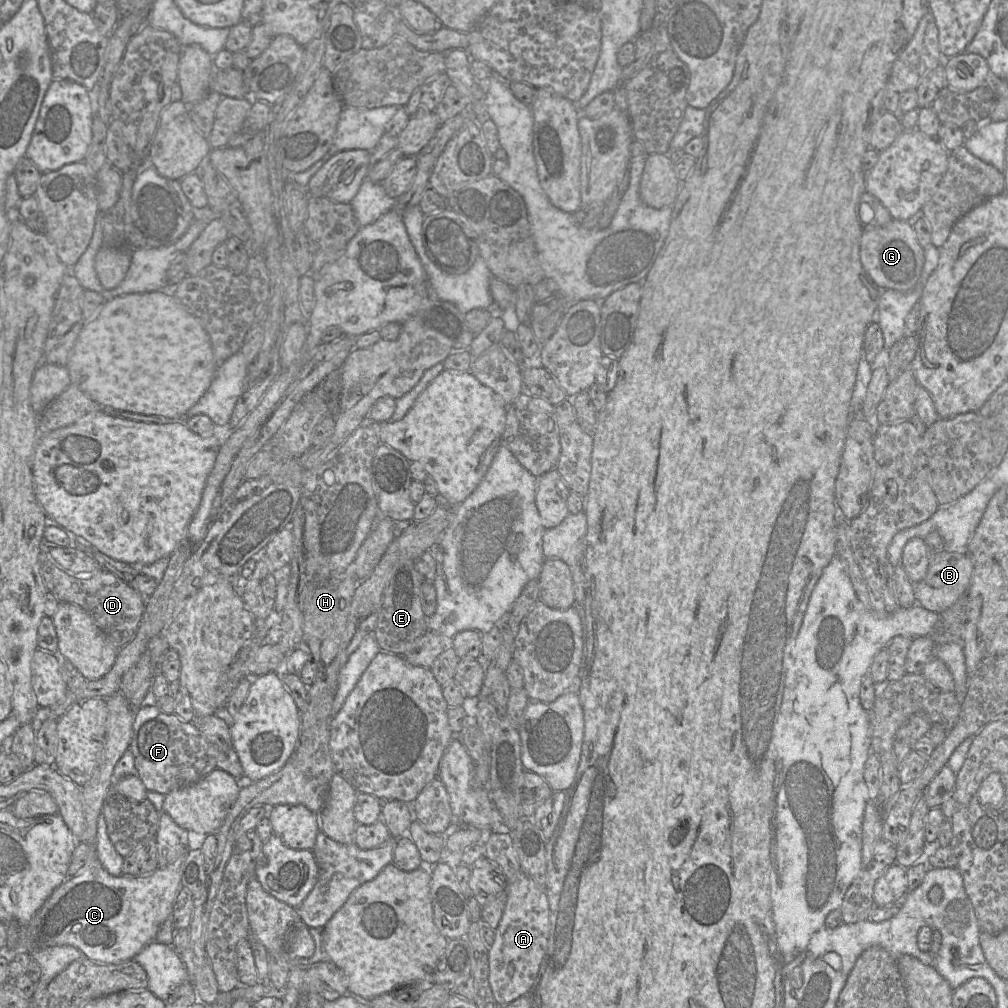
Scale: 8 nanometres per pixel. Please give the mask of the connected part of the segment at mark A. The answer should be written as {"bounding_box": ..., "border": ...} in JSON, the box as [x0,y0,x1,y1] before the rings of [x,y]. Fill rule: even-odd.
{"bounding_box":[489,873,550,1006],"border":[[[519,873],[514,881],[509,881],[506,893],[506,906],[495,929],[494,943],[489,948],[489,984],[500,1006],[529,995],[545,957],[550,934],[549,902],[545,888],[524,873]]]}

